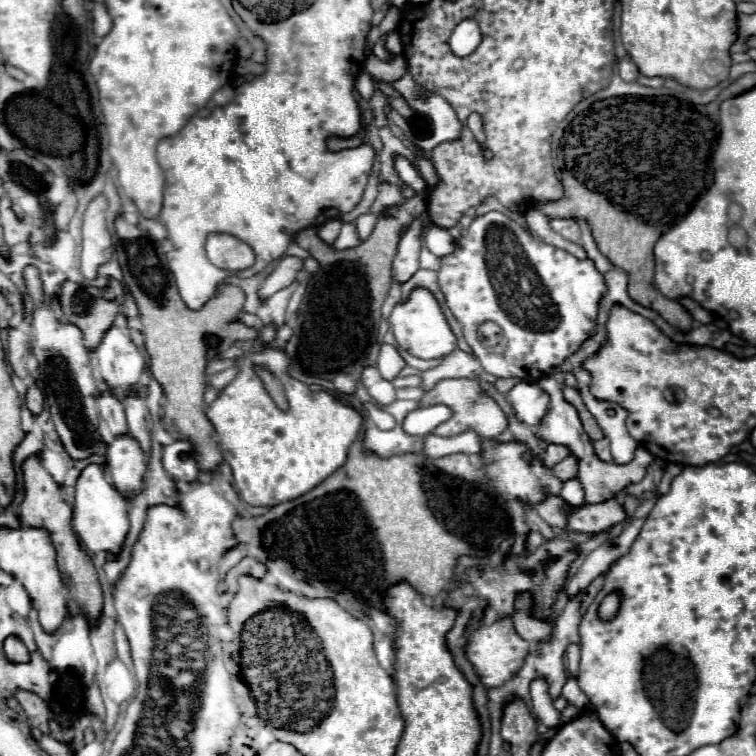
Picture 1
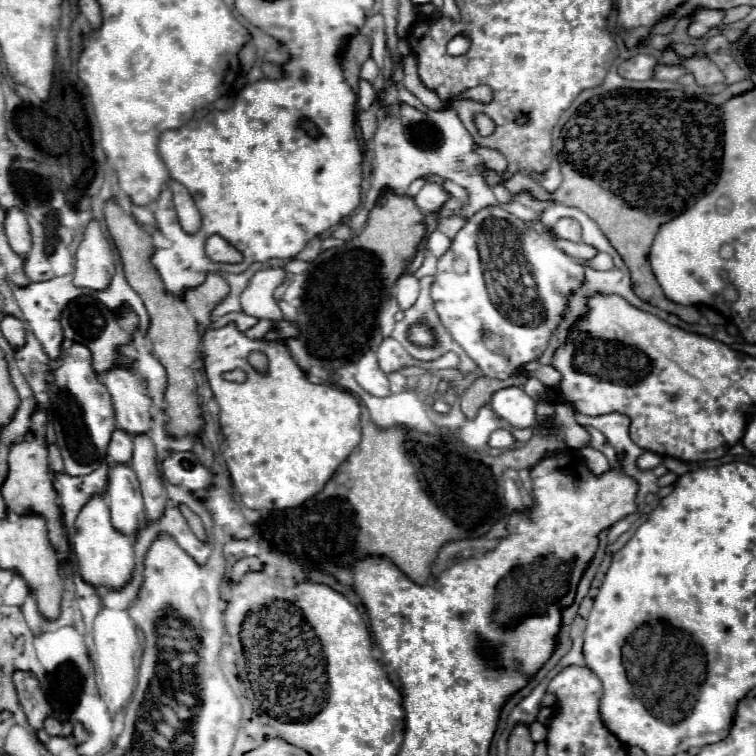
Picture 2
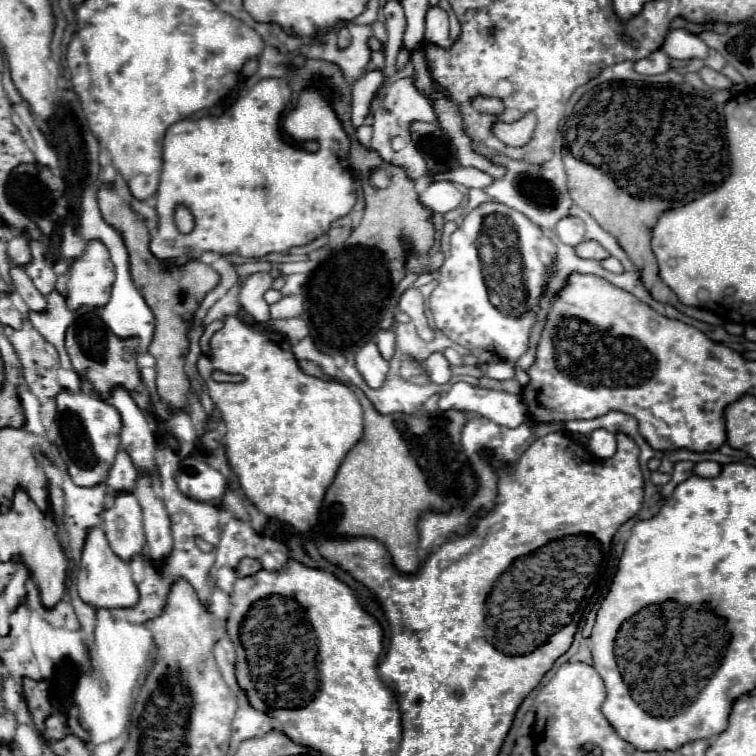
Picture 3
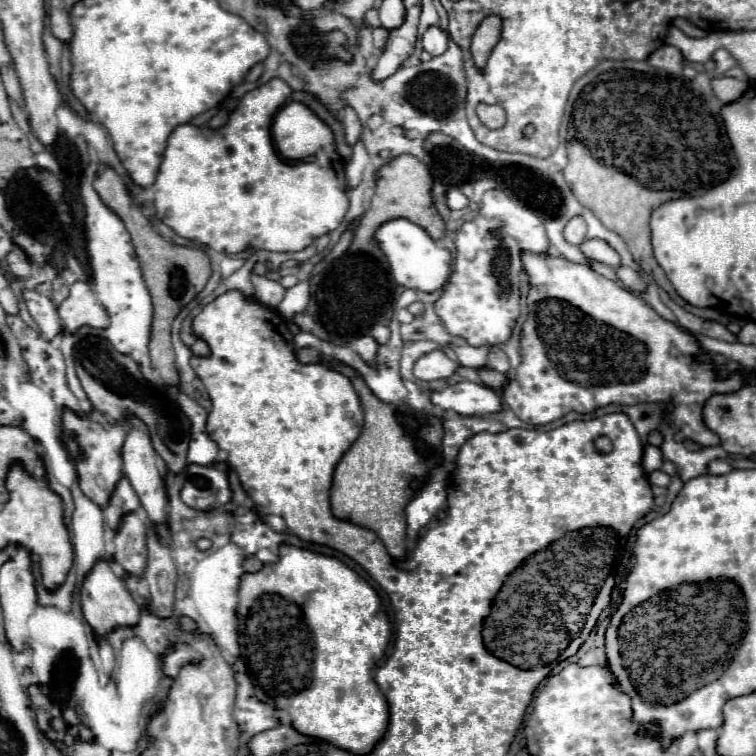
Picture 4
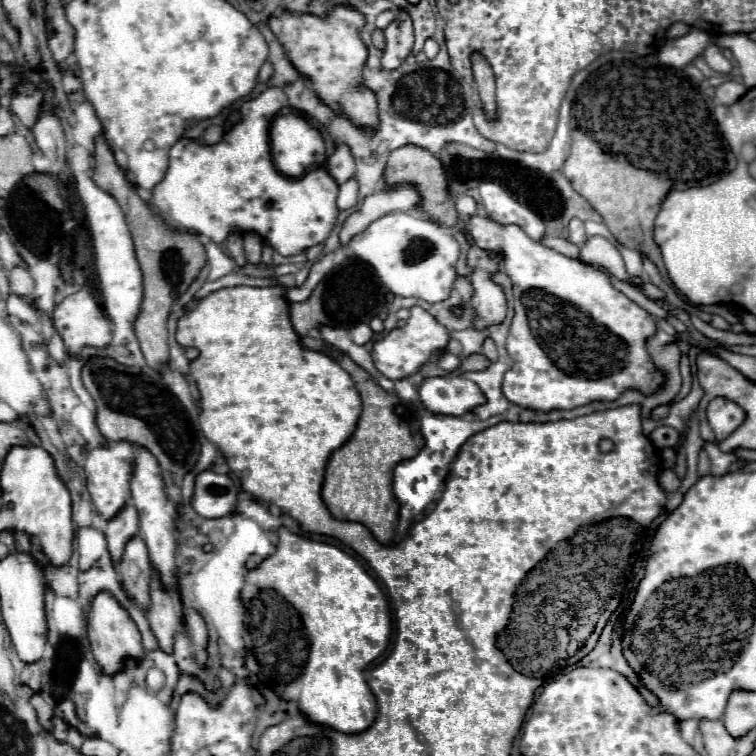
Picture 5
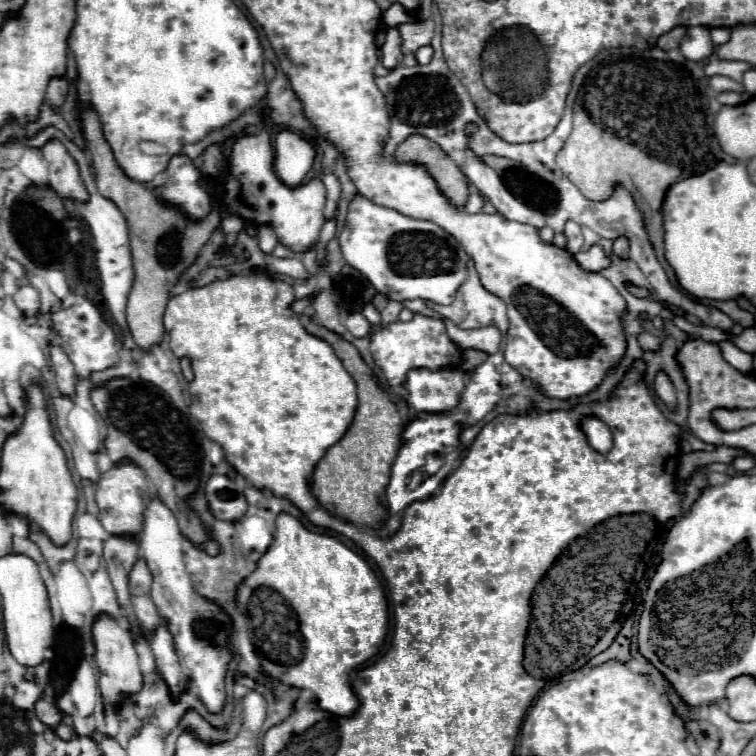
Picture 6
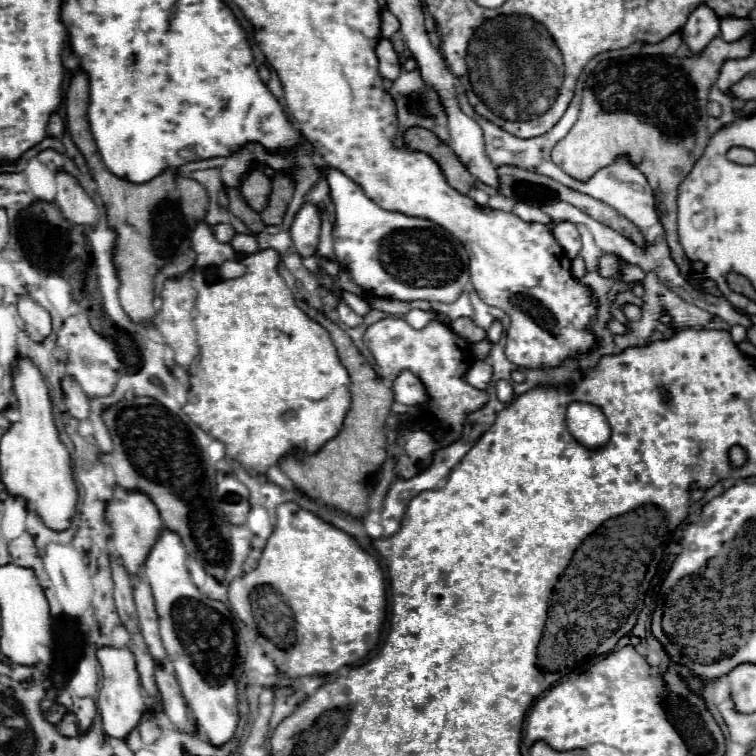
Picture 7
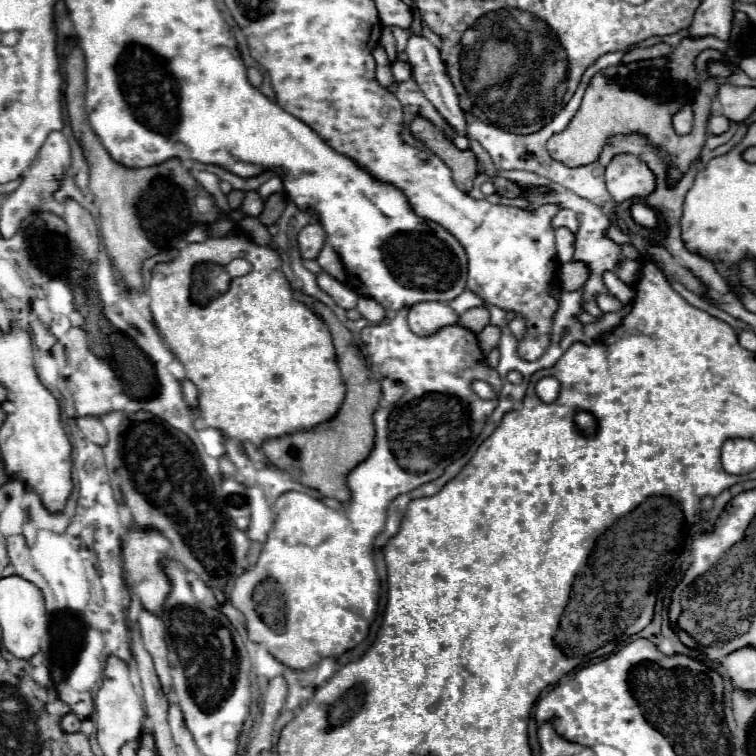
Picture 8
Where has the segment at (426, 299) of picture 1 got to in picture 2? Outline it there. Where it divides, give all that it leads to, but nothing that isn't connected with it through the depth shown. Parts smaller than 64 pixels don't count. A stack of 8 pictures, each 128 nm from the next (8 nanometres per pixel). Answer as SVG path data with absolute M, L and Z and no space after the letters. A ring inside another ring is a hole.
M416 322L408 328L408 340L416 346L422 346L422 348L430 348L430 346L436 346L438 340L436 340L436 334L432 330L432 326L428 322Z

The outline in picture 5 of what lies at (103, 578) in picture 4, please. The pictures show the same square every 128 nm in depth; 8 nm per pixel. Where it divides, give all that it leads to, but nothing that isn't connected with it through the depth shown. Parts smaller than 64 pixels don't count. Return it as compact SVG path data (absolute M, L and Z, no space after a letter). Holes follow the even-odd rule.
M102 590L98 592L90 602L90 614L88 614L88 638L92 644L94 658L98 660L100 668L106 674L114 674L122 668L122 660L126 656L142 656L142 636L136 626L136 622L130 618L128 610L114 598L114 594Z

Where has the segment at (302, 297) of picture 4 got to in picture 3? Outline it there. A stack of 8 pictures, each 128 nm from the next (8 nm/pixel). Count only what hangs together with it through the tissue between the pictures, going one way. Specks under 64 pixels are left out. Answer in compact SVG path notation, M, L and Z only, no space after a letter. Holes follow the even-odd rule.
M284 296L280 302L270 306L272 318L292 318L302 314L302 298L300 296Z

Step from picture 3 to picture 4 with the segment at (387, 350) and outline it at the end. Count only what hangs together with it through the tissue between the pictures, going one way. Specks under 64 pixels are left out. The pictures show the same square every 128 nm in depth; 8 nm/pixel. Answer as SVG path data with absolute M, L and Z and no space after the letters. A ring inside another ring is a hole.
M384 324L374 326L370 334L372 334L372 338L374 338L378 344L388 344L388 340L390 340L390 328L384 326Z

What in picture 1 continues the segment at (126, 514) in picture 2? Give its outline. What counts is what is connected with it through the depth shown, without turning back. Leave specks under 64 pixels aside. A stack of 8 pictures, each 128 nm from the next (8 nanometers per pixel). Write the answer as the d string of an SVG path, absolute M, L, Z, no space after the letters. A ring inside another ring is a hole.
M130 432L116 436L108 444L106 460L112 468L112 482L118 492L126 498L138 494L146 474L146 456L142 456L142 448L134 444L134 436L130 436Z

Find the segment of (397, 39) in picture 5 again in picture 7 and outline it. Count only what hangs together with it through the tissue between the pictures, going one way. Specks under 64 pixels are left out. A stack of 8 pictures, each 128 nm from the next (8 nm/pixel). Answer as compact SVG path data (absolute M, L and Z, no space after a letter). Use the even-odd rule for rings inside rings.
M382 38L378 42L378 48L376 48L376 54L378 54L378 60L380 60L380 74L388 80L396 80L402 66L400 66L400 58L392 46L390 40Z

